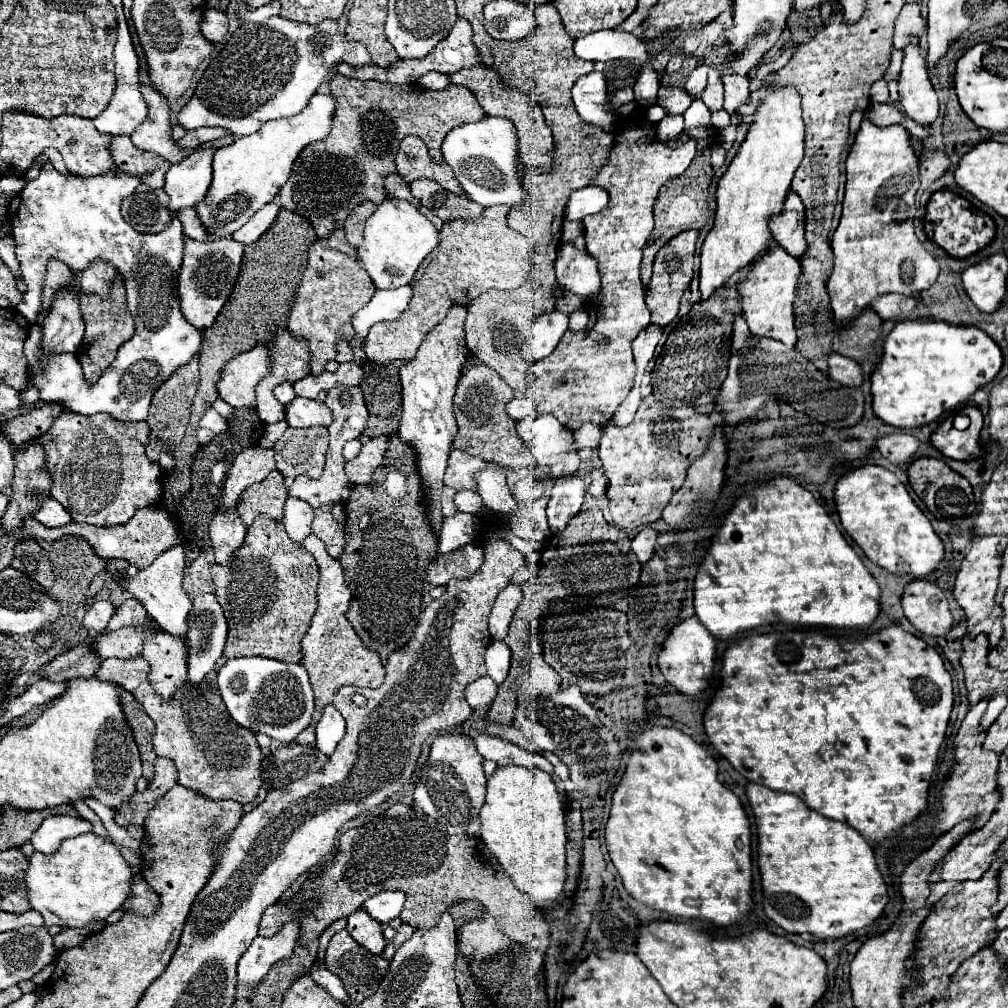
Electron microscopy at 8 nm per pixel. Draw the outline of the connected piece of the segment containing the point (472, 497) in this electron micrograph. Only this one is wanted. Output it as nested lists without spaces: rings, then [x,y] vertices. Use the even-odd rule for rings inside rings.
[[[457,492],[455,494],[455,504],[461,512],[469,512],[469,514],[475,514],[483,506],[481,496],[475,494],[475,492]]]

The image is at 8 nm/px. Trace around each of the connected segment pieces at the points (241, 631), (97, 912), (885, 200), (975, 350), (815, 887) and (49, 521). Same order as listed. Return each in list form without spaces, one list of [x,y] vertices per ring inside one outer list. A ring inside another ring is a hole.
[[[257,516],[247,530],[243,548],[235,556],[235,564],[231,568],[213,564],[211,574],[217,586],[215,596],[229,622],[225,658],[265,656],[281,662],[301,660],[301,640],[317,606],[319,570],[315,558],[305,548],[291,544],[281,522]]]
[[[93,832],[63,840],[59,850],[51,856],[33,852],[29,862],[31,866],[25,876],[29,888],[27,898],[33,910],[45,918],[45,926],[61,924],[67,928],[85,928],[93,922],[105,922],[111,912],[119,910],[133,896],[133,868],[113,842]]]
[[[863,120],[861,130],[855,136],[855,144],[847,156],[847,188],[843,200],[843,216],[839,220],[839,226],[831,242],[835,252],[835,264],[827,282],[827,290],[831,296],[835,324],[839,328],[855,320],[865,308],[869,308],[875,300],[879,300],[885,294],[917,296],[919,292],[935,284],[939,274],[939,264],[921,246],[913,228],[917,188],[919,188],[919,160],[913,154],[907,130],[903,126],[877,128],[869,120]]]
[[[901,322],[885,338],[885,350],[879,366],[871,374],[873,412],[885,424],[895,428],[921,428],[939,422],[945,412],[963,406],[975,390],[989,384],[1003,366],[1001,348],[975,326],[955,326],[947,322]]]
[[[759,784],[747,786],[749,804],[757,822],[759,836],[759,872],[763,884],[763,910],[765,914],[791,934],[811,934],[817,938],[841,938],[851,932],[873,924],[885,910],[889,896],[887,884],[877,868],[873,848],[861,834],[851,830],[845,822],[829,820],[809,810],[801,798],[785,792],[773,792]]]
[[[49,498],[39,512],[33,514],[41,524],[45,524],[47,528],[55,528],[55,526],[67,526],[71,522],[71,516],[67,514],[67,510],[55,500]]]

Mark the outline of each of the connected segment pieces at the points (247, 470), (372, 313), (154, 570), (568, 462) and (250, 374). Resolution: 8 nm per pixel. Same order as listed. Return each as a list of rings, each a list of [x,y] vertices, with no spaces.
[[[259,446],[243,450],[227,472],[227,478],[225,478],[225,484],[221,490],[219,510],[227,512],[227,510],[235,508],[241,492],[247,486],[261,482],[273,470],[277,470],[275,468],[275,450],[265,450]]]
[[[401,286],[395,290],[377,290],[375,296],[365,304],[355,316],[353,316],[353,326],[355,332],[365,338],[369,328],[377,322],[391,322],[397,320],[409,306],[411,302],[411,286]]]
[[[175,544],[173,548],[167,548],[163,554],[159,554],[153,564],[145,570],[139,570],[135,578],[125,578],[119,580],[121,588],[131,592],[149,612],[149,616],[169,634],[179,636],[185,646],[187,644],[187,634],[189,634],[189,612],[193,608],[191,600],[185,596],[181,588],[181,578],[183,578],[183,568],[185,568],[185,548],[181,544]]]
[[[541,414],[535,420],[521,420],[517,422],[517,432],[523,436],[527,448],[531,450],[533,458],[537,460],[537,468],[531,474],[531,480],[539,482],[545,476],[553,478],[563,478],[569,474],[575,474],[579,470],[579,454],[573,448],[573,434],[569,430],[555,430],[555,416],[551,414]]]
[[[259,344],[249,352],[241,352],[223,368],[221,382],[217,384],[219,398],[233,408],[239,408],[239,386],[255,386],[255,372],[271,372],[271,368],[271,350],[265,348],[265,344]]]

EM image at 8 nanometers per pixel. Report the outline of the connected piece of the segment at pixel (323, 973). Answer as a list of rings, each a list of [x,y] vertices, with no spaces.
[[[313,966],[311,968],[311,978],[321,986],[321,988],[325,988],[337,1002],[341,1002],[341,1004],[349,1004],[347,1002],[347,990],[343,988],[343,984],[341,984],[341,980],[333,974],[333,972],[329,972],[327,968],[323,968],[323,966]]]

